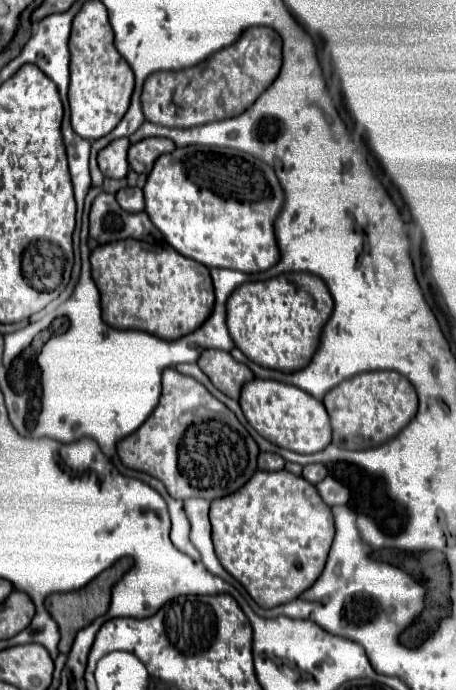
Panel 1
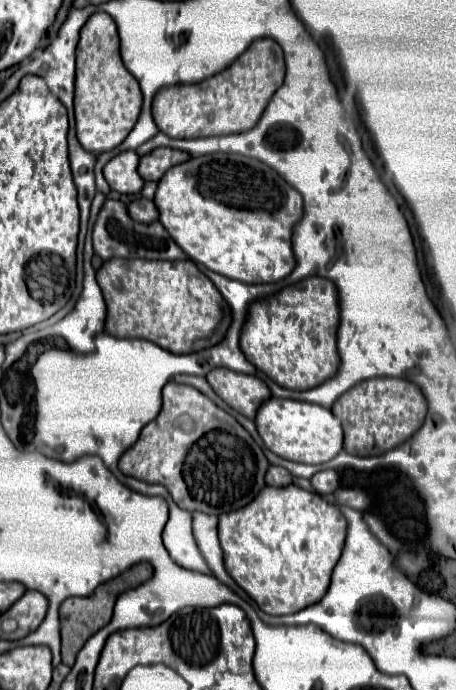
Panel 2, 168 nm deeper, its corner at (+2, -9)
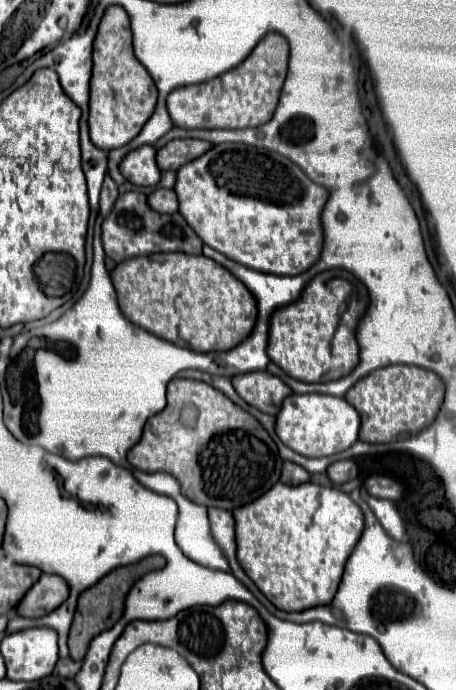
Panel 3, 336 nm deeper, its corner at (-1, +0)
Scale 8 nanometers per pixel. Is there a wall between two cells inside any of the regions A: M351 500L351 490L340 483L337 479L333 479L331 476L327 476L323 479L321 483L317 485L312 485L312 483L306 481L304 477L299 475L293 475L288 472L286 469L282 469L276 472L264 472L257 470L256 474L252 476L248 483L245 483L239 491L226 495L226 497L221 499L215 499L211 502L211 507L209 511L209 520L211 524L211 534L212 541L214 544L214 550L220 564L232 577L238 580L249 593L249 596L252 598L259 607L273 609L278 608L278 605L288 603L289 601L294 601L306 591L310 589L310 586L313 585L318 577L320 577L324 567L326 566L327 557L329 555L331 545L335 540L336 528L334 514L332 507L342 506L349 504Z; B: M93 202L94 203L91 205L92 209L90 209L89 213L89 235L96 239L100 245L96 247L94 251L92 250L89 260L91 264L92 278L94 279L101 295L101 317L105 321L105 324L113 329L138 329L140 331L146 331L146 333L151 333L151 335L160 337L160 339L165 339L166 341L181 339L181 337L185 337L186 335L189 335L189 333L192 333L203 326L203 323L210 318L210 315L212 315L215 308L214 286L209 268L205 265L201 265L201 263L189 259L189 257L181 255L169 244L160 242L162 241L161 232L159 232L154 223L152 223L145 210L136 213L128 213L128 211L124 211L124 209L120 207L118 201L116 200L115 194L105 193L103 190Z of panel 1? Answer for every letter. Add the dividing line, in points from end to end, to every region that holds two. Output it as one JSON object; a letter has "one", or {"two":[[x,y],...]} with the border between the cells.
{"A":{"two":[[315,485],[319,496],[330,508]]},"B":{"two":[[160,242],[148,243],[135,238],[125,238],[100,244]]}}

